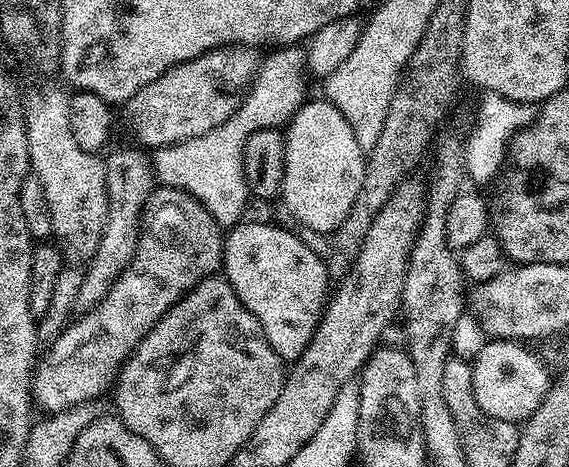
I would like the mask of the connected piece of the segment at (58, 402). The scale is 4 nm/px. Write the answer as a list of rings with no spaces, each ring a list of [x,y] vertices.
[[[160,185],[152,190],[149,200],[143,206],[143,219],[139,221],[135,255],[123,269],[122,276],[113,283],[97,305],[80,313],[76,322],[74,319],[64,326],[63,331],[42,351],[41,357],[36,361],[30,389],[34,405],[38,409],[40,406],[48,415],[53,415],[68,410],[70,406],[91,402],[98,394],[106,389],[108,391],[119,377],[119,369],[137,348],[139,341],[163,317],[164,312],[181,301],[202,278],[212,277],[222,267],[224,237],[224,227],[219,226],[215,217],[193,196],[173,186]]]

